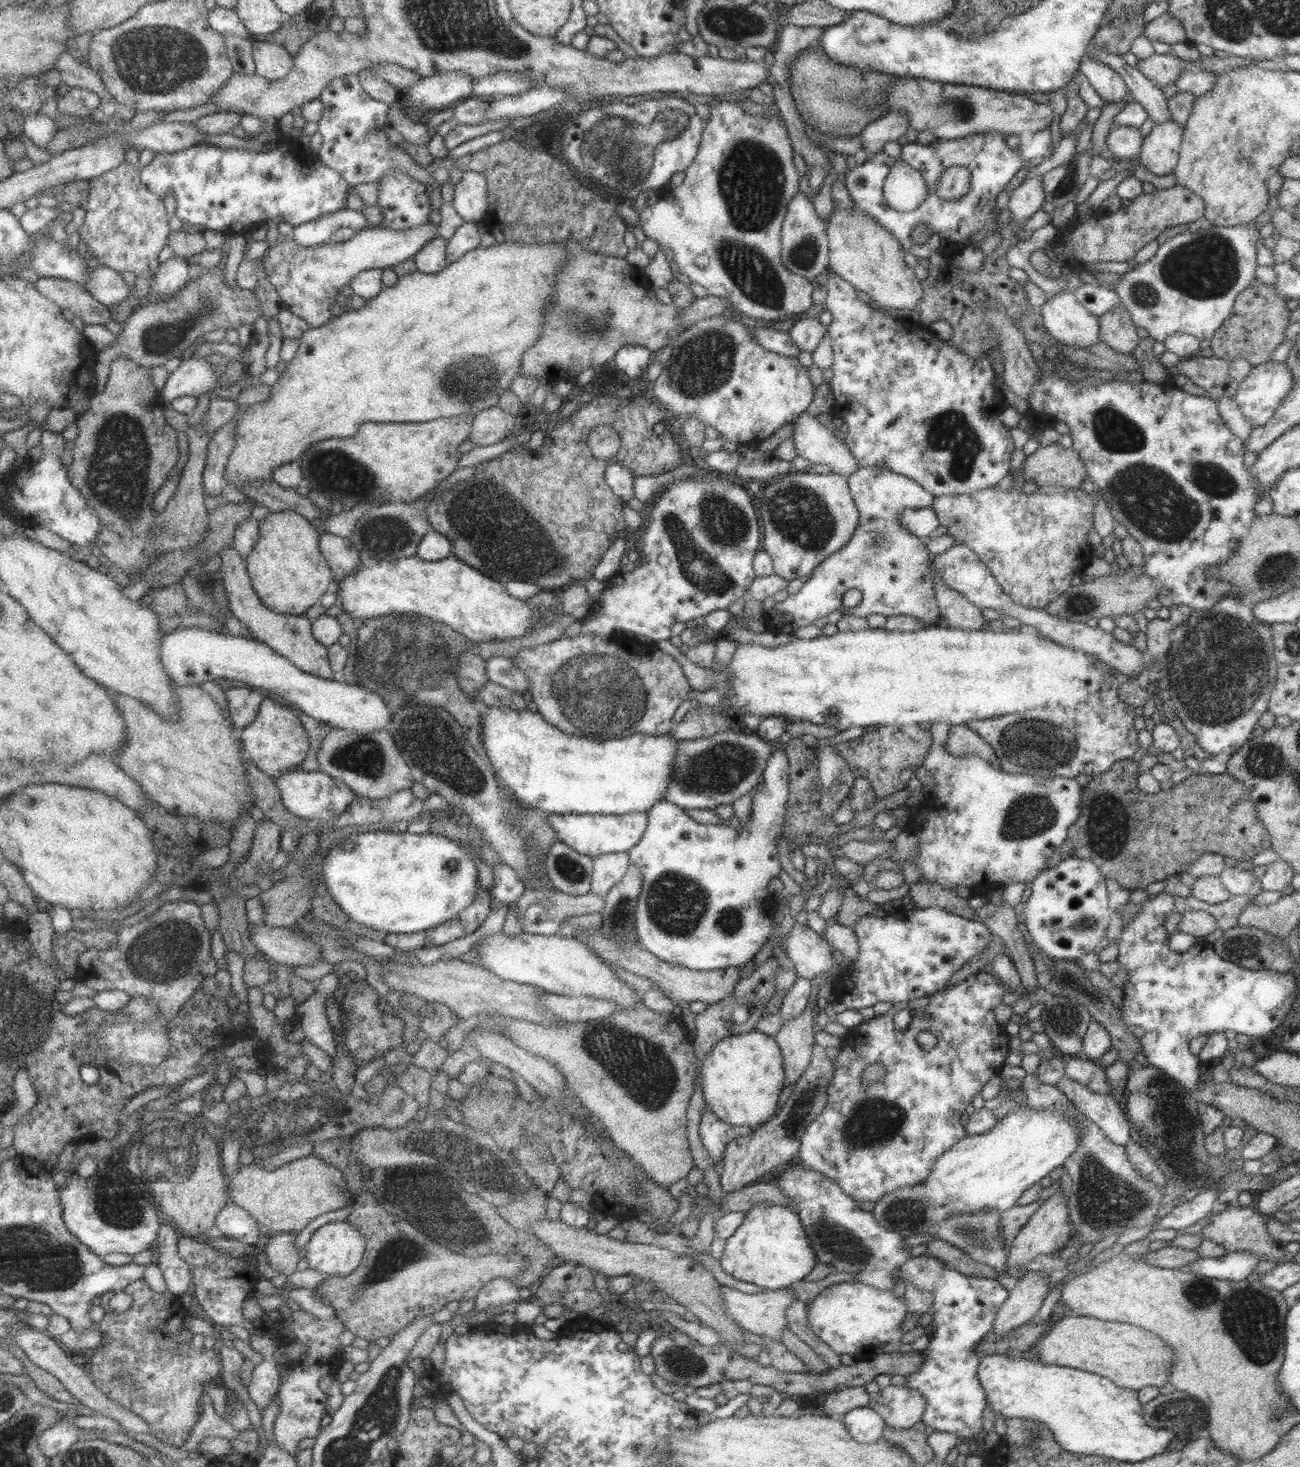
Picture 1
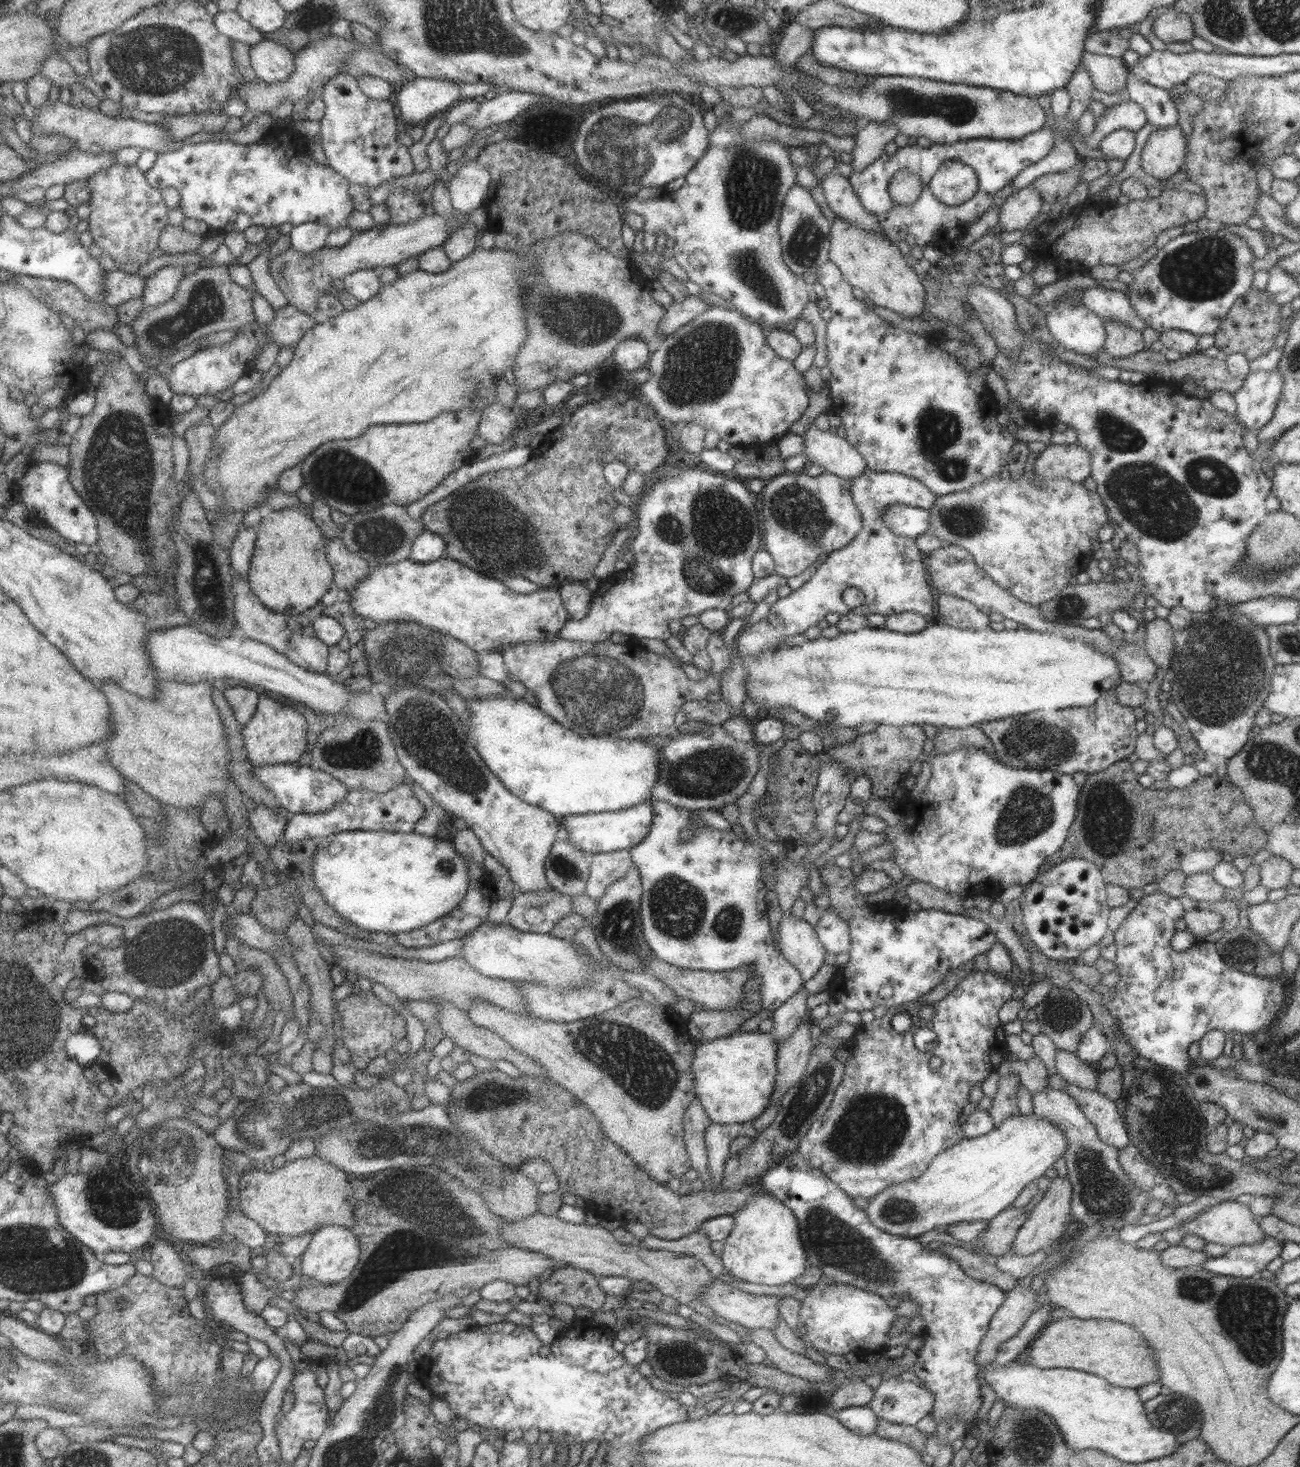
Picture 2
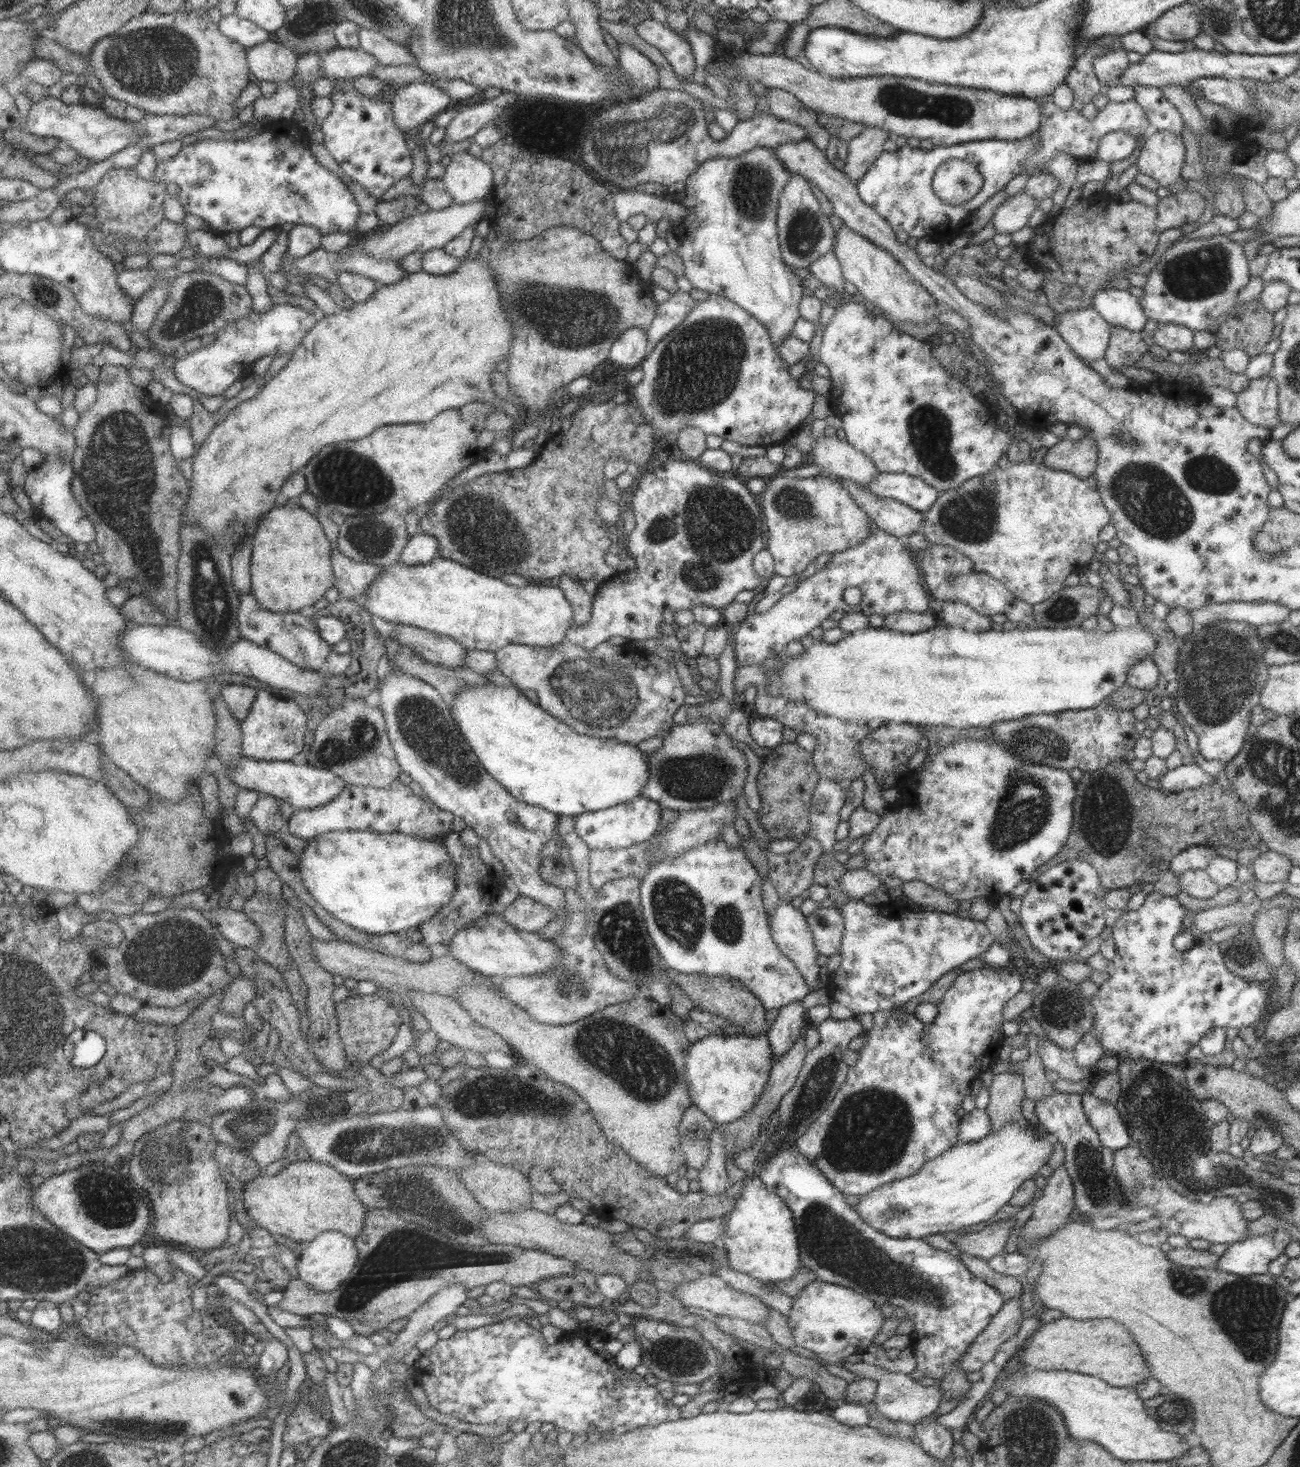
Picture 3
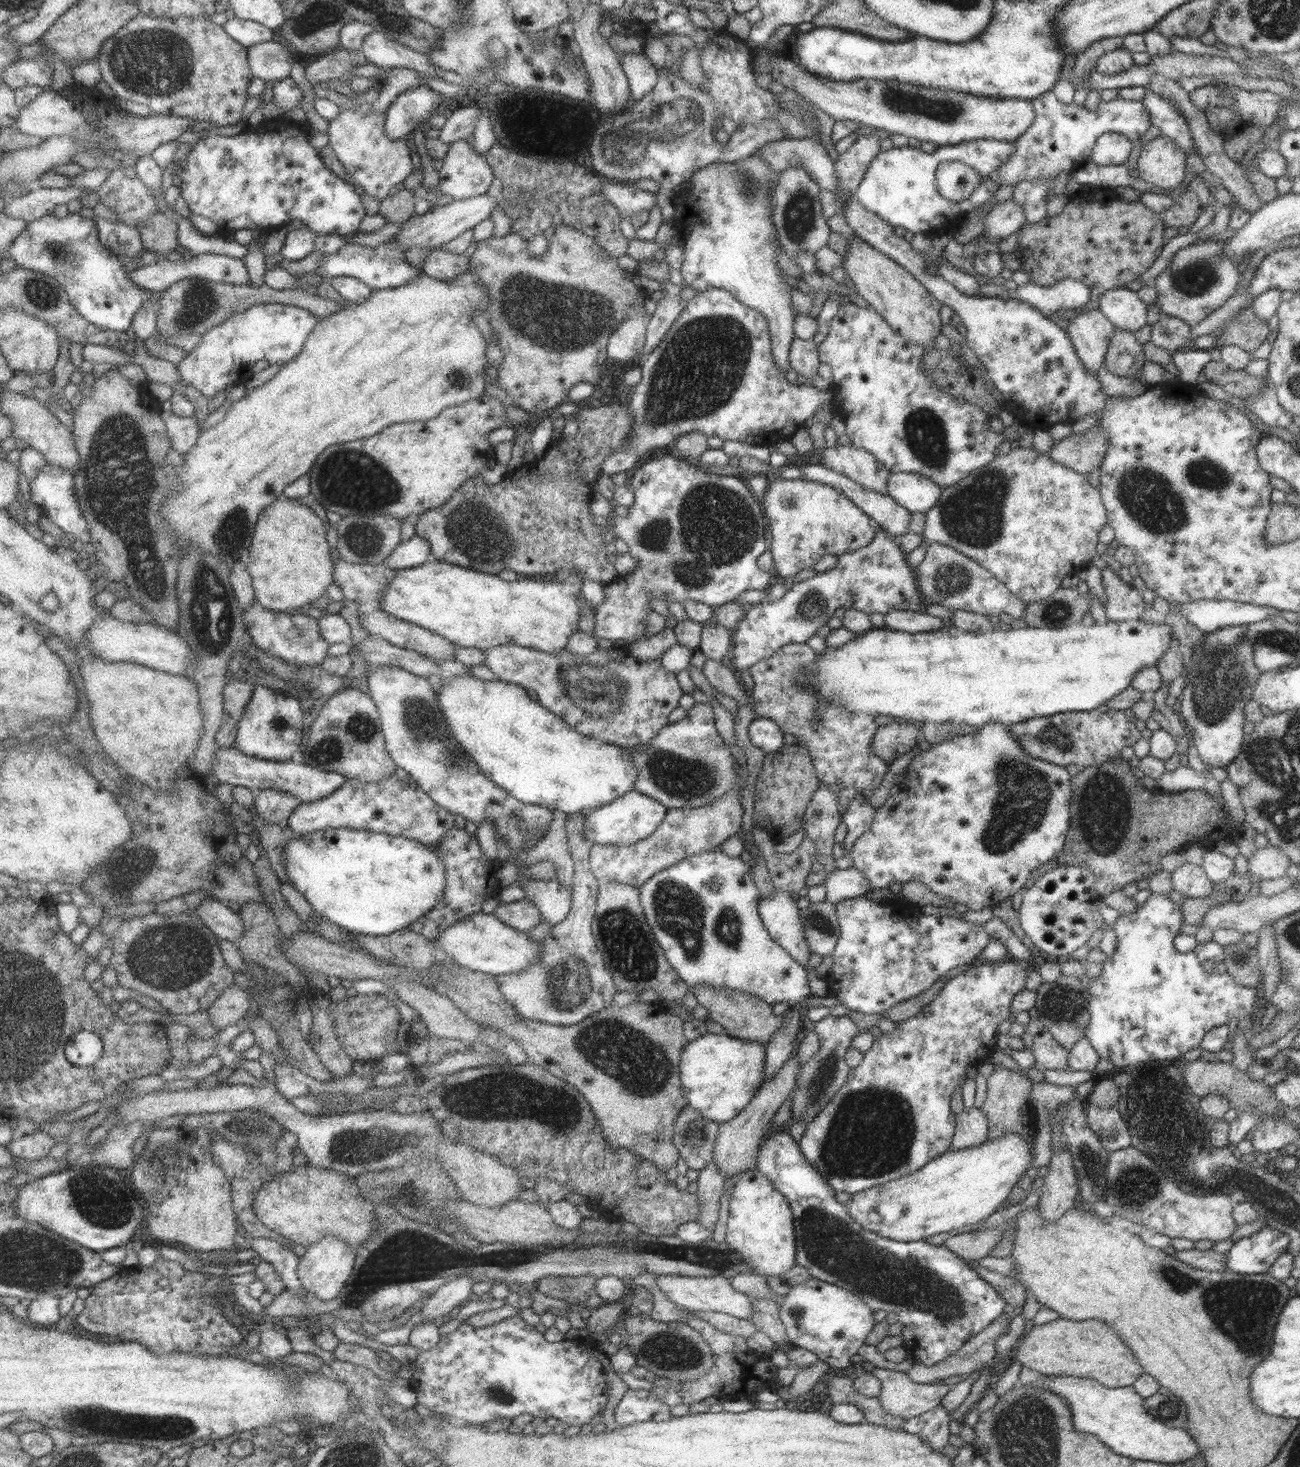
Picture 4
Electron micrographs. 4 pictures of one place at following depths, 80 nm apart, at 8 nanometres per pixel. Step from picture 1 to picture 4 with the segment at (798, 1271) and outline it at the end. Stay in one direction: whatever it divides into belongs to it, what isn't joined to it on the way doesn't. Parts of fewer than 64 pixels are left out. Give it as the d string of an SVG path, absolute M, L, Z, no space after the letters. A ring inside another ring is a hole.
M755 1168L740 1174L739 1180L732 1186L730 1201L728 1203L728 1219L726 1220L726 1233L724 1241L738 1253L738 1256L752 1268L752 1272L759 1276L781 1276L795 1262L795 1231L793 1230L793 1217L788 1200L773 1188L773 1185Z

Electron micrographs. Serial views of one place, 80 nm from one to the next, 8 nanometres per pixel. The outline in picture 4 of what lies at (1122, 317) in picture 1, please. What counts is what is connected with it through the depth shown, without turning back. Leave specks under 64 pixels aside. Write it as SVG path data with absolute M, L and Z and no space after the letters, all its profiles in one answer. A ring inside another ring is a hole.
M1115 328L1105 353L1106 370L1118 377L1134 376L1145 361L1142 344L1133 333Z

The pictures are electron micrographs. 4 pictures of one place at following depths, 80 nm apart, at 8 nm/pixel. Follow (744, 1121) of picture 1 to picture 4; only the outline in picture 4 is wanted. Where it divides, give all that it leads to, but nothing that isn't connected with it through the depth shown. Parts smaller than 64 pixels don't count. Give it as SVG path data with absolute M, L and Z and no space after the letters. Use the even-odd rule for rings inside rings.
M723 1032L720 1034L707 1033L688 1041L680 1054L680 1087L686 1100L686 1106L690 1106L701 1116L721 1124L737 1116L746 1104L753 1098L764 1078L764 1044L729 1036Z

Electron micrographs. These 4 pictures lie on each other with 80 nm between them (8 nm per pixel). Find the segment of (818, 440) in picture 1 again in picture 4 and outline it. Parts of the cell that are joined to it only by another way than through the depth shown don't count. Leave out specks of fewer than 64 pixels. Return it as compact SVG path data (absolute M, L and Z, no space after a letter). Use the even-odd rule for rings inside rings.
M838 445L833 446L833 448L823 448L820 453L821 465L833 470L833 472L838 472L843 476L850 478L853 482L856 482L863 488L886 494L885 481L890 475L890 472L873 457L873 454L862 450L861 448Z

